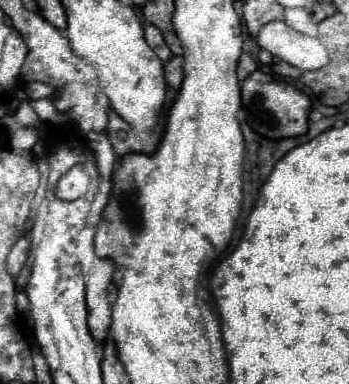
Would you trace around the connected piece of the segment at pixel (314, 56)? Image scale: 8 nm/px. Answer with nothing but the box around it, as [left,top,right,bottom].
[258,21,330,71]

